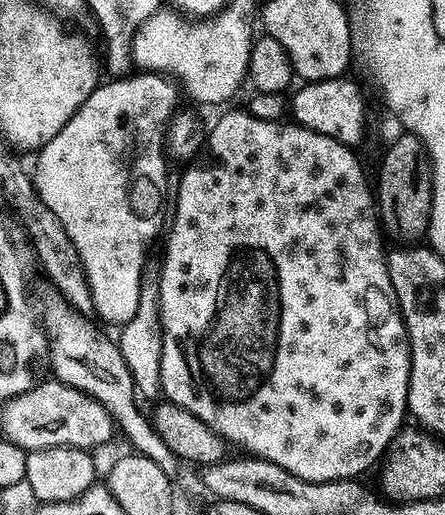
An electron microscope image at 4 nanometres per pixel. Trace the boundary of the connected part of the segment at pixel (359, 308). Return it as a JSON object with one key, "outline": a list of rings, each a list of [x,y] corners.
{"outline":[[[241,110],[241,112],[227,112],[227,113],[225,113],[225,114],[224,114],[224,116],[223,116],[223,117],[221,117],[221,118],[220,118],[220,120],[219,120],[219,121],[217,121],[217,122],[216,122],[216,124],[215,124],[215,125],[213,125],[213,126],[212,126],[212,128],[211,128],[211,125],[210,125],[210,128],[209,128],[209,135],[208,135],[208,136],[207,136],[207,137],[206,137],[206,140],[205,140],[205,144],[206,144],[206,147],[207,147],[207,148],[208,148],[208,149],[209,149],[209,148],[210,148],[210,147],[211,147],[211,156],[212,156],[212,158],[213,158],[213,159],[215,159],[215,164],[203,164],[203,165],[201,165],[201,166],[200,166],[200,168],[191,168],[191,169],[189,169],[189,170],[188,170],[188,172],[187,172],[187,173],[185,173],[185,174],[184,174],[184,176],[183,176],[183,177],[181,177],[181,178],[180,178],[180,180],[179,180],[179,193],[177,193],[177,194],[176,194],[176,196],[175,196],[175,217],[173,217],[173,218],[172,218],[172,220],[171,220],[171,233],[169,233],[169,234],[168,234],[168,236],[167,236],[167,253],[165,253],[165,254],[164,254],[164,256],[163,256],[163,264],[162,264],[162,263],[161,263],[161,271],[160,271],[160,273],[159,273],[159,314],[160,314],[160,322],[161,322],[161,324],[162,324],[162,325],[163,325],[163,353],[162,353],[162,354],[161,354],[161,382],[162,382],[162,383],[163,383],[163,387],[162,387],[162,389],[161,389],[161,392],[162,392],[162,395],[163,395],[163,394],[165,394],[165,395],[167,395],[167,396],[164,396],[164,397],[166,397],[166,399],[167,399],[167,400],[168,400],[168,401],[170,401],[170,403],[172,403],[172,404],[179,404],[179,405],[181,405],[181,406],[182,406],[182,407],[183,407],[183,408],[184,408],[184,409],[185,409],[185,410],[189,410],[189,411],[190,411],[190,412],[192,412],[192,413],[193,413],[193,414],[197,414],[197,418],[201,418],[201,422],[205,422],[205,426],[209,426],[209,427],[210,427],[210,428],[211,428],[211,429],[213,429],[213,430],[214,430],[214,431],[215,431],[215,433],[217,433],[217,435],[218,435],[218,436],[222,436],[222,437],[223,437],[223,439],[224,439],[224,441],[227,441],[227,442],[232,442],[232,441],[231,441],[231,440],[236,440],[236,442],[237,442],[237,443],[239,443],[239,444],[240,444],[240,446],[241,446],[241,447],[243,447],[243,448],[244,448],[244,450],[245,450],[245,451],[247,451],[247,452],[244,452],[244,453],[247,453],[247,454],[250,454],[250,455],[251,455],[251,456],[252,456],[252,457],[255,457],[255,458],[258,458],[258,459],[260,459],[260,460],[268,460],[268,461],[269,461],[269,462],[273,462],[273,463],[274,463],[274,464],[276,464],[276,465],[277,465],[277,466],[281,466],[281,467],[282,467],[282,468],[284,468],[284,469],[285,469],[285,470],[289,470],[289,474],[293,474],[293,475],[294,475],[294,476],[296,476],[296,477],[297,477],[297,478],[301,478],[301,479],[302,479],[302,480],[307,480],[307,481],[309,481],[309,482],[310,482],[310,484],[316,484],[316,483],[317,483],[317,482],[329,482],[329,481],[330,481],[330,480],[350,480],[350,479],[352,479],[352,478],[359,478],[359,477],[362,477],[362,475],[361,475],[361,474],[362,474],[362,472],[363,472],[363,471],[365,471],[365,470],[366,470],[366,468],[371,468],[371,467],[373,467],[373,466],[374,466],[374,464],[375,464],[375,459],[377,459],[377,458],[378,458],[378,456],[379,456],[379,455],[380,455],[380,456],[379,456],[379,459],[380,459],[380,457],[382,457],[382,456],[383,456],[383,455],[384,455],[384,453],[386,453],[386,452],[387,452],[387,451],[388,451],[388,449],[390,449],[390,446],[391,446],[391,442],[392,442],[392,440],[394,440],[394,439],[395,439],[395,437],[396,437],[396,436],[398,436],[398,435],[399,435],[399,433],[400,433],[400,431],[401,431],[401,429],[402,429],[402,428],[403,428],[403,427],[404,427],[404,424],[403,424],[403,416],[404,416],[404,417],[406,417],[406,416],[407,416],[407,415],[408,415],[408,410],[407,410],[407,387],[408,387],[408,386],[409,386],[409,378],[410,378],[410,377],[411,377],[411,346],[410,346],[410,344],[408,344],[408,342],[407,342],[407,327],[406,327],[406,326],[404,326],[404,324],[403,324],[403,316],[402,316],[402,314],[401,314],[401,313],[400,313],[400,312],[399,312],[399,306],[398,306],[398,304],[396,304],[396,302],[395,302],[395,298],[394,298],[394,295],[393,295],[393,293],[392,293],[392,290],[391,290],[391,279],[390,279],[390,278],[389,278],[389,274],[388,274],[388,273],[387,273],[387,261],[386,261],[386,259],[385,259],[385,247],[384,247],[384,248],[383,248],[383,244],[382,244],[382,242],[381,242],[381,241],[379,241],[379,234],[380,234],[380,231],[379,231],[379,228],[378,228],[378,225],[377,225],[377,214],[376,214],[376,211],[375,211],[375,210],[374,210],[374,209],[373,209],[373,192],[372,192],[372,189],[371,189],[371,188],[370,188],[370,187],[369,187],[369,184],[368,184],[368,188],[367,188],[367,182],[366,182],[366,180],[365,180],[365,179],[364,179],[364,178],[363,178],[363,168],[362,168],[362,166],[361,166],[361,165],[359,165],[359,160],[358,160],[358,158],[357,158],[357,157],[355,157],[355,156],[354,156],[354,154],[353,154],[353,153],[351,153],[351,152],[354,152],[354,151],[352,151],[352,149],[351,149],[351,148],[350,148],[350,147],[348,147],[348,145],[345,145],[345,144],[342,144],[342,143],[341,143],[341,142],[340,142],[340,140],[334,140],[334,139],[333,139],[333,138],[329,138],[329,137],[328,137],[328,136],[326,136],[326,135],[325,135],[325,134],[317,134],[317,133],[316,133],[316,132],[314,132],[314,131],[312,131],[312,129],[311,129],[311,128],[304,128],[304,127],[303,127],[303,126],[302,126],[302,125],[301,125],[301,124],[299,124],[299,123],[297,123],[297,122],[295,122],[295,123],[293,123],[293,122],[290,122],[290,123],[291,123],[291,124],[283,124],[283,123],[284,123],[284,122],[280,122],[280,121],[279,121],[279,120],[278,120],[278,119],[273,119],[273,120],[261,120],[261,119],[259,119],[259,118],[257,118],[257,117],[253,117],[253,116],[251,116],[251,115],[250,115],[250,114],[249,114],[249,113],[248,113],[248,111],[245,111],[245,110]]]}

